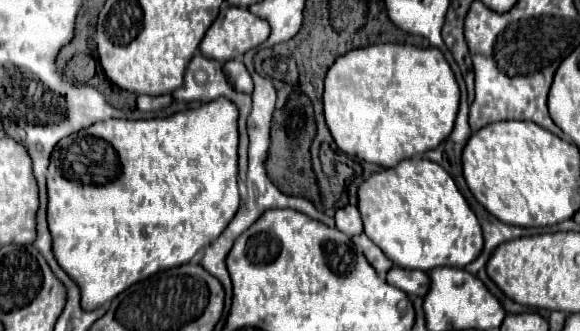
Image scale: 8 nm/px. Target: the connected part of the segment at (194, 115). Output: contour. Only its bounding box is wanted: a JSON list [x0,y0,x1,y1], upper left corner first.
[47,98,239,310]

